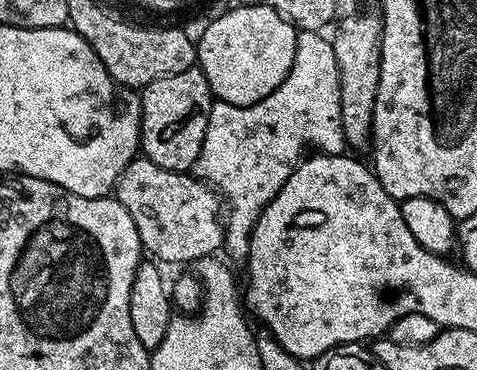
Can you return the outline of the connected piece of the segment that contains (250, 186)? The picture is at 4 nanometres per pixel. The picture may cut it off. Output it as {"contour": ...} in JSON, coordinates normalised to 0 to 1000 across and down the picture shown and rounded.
{"contour":[[[675,84],[667,86],[627,86],[618,100],[618,165],[606,189],[606,200],[597,211],[597,222],[589,222],[589,232],[581,232],[581,243],[572,243],[572,254],[564,254],[547,276],[526,281],[518,292],[505,286],[488,286],[476,281],[468,270],[453,268],[442,286],[442,305],[438,308],[438,341],[430,351],[430,384],[421,395],[421,416],[413,427],[409,451],[405,457],[407,473],[415,484],[436,495],[451,511],[453,522],[484,559],[484,576],[474,576],[472,584],[472,670],[474,678],[493,681],[493,692],[501,708],[516,705],[518,662],[526,657],[526,624],[535,616],[539,589],[545,584],[568,538],[589,514],[589,503],[597,503],[597,492],[606,481],[606,470],[614,470],[614,459],[637,430],[639,408],[635,397],[642,389],[660,386],[671,414],[677,416],[711,416],[721,408],[723,370],[719,362],[719,322],[715,319],[715,254],[711,251],[711,181],[706,178],[706,157],[698,146],[698,124],[694,108]]]}

